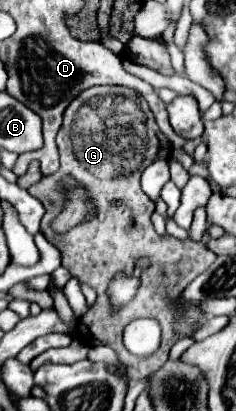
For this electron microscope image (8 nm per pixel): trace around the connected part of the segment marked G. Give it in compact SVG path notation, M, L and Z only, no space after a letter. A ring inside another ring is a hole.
M90 87L82 91L64 111L64 121L56 135L60 171L40 179L28 189L46 207L46 215L42 217L42 233L60 249L62 265L70 271L72 277L90 285L98 293L98 299L90 311L78 319L80 339L84 339L88 345L112 347L118 359L126 363L128 375L134 381L152 375L166 363L170 347L176 339L182 339L180 327L188 323L184 315L176 315L176 295L180 295L188 283L192 283L216 261L216 255L202 243L162 237L150 223L155 203L140 189L140 175L156 159L168 159L170 143L164 139L162 147L162 139L164 137L156 125L154 115L140 95L132 95L130 89L124 87ZM124 97L128 97L132 103L120 103ZM66 175L72 175L86 189L96 207L96 213L92 219L72 227L70 231L56 233L52 231L52 221L66 203L66 185L62 183L62 177ZM136 255L152 255L152 267L140 273L140 287L134 299L120 311L112 311L106 289L118 273L132 273L132 259L136 259ZM140 317L154 317L162 327L160 347L148 357L136 357L122 345L124 327Z

